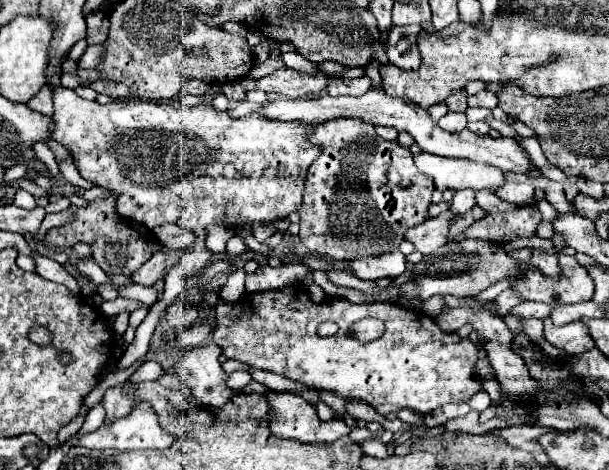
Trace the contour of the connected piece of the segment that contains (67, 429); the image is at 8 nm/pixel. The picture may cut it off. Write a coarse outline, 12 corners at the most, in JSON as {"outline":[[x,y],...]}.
{"outline":[[83,399],[79,415],[59,430],[57,439],[64,444],[85,421],[87,407]]}

